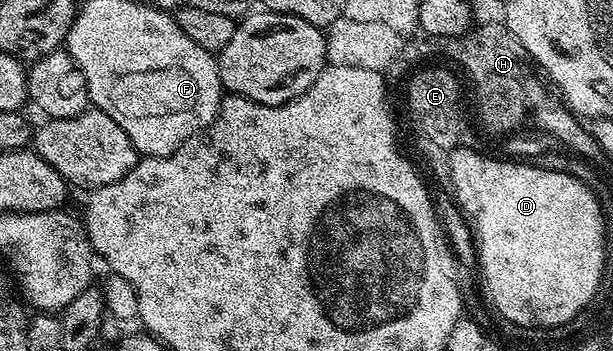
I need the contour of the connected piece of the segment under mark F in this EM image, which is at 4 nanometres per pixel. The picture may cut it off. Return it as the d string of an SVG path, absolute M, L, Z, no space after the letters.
M75 19L68 31L66 50L86 77L91 106L106 113L106 117L114 117L141 156L172 155L181 143L205 131L220 111L220 70L216 68L213 52L194 45L194 41L178 29L178 25L160 27L160 23L108 23L108 19Z

